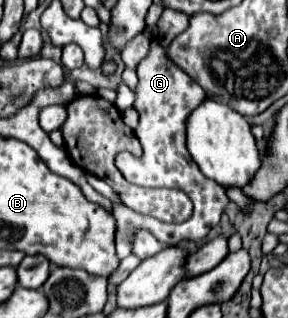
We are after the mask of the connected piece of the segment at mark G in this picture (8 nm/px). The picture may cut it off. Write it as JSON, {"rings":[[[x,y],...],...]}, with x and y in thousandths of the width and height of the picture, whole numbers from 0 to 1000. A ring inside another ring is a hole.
{"rings":[[[524,129],[517,173],[483,198],[476,211],[483,267],[476,267],[476,305],[469,305],[469,343],[483,349],[483,399],[469,412],[476,437],[497,456],[497,487],[469,494],[444,478],[406,487],[406,525],[441,557],[448,575],[490,582],[490,588],[587,588],[587,594],[628,594],[663,632],[670,632],[670,676],[635,701],[552,701],[552,692],[524,679],[476,676],[476,667],[434,645],[392,645],[392,676],[406,695],[406,714],[420,714],[420,733],[406,733],[399,783],[406,808],[434,814],[455,783],[434,758],[462,720],[510,720],[524,726],[545,758],[580,770],[615,770],[628,758],[698,758],[767,689],[795,626],[760,588],[760,575],[719,563],[684,513],[663,500],[649,456],[642,456],[642,387],[670,343],[684,343],[705,311],[719,311],[712,286],[608,198],[573,179],[573,154]]]}

